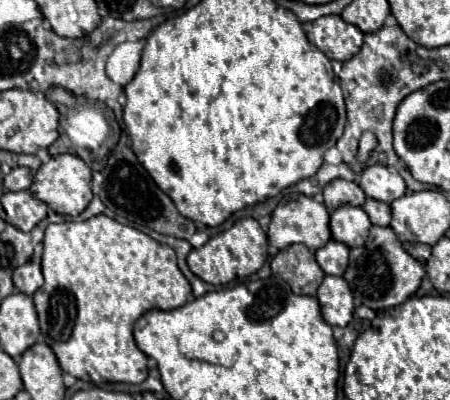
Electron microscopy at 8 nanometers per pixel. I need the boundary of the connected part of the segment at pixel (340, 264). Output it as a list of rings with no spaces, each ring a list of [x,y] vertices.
[[[329,240],[315,252],[315,258],[325,274],[343,276],[349,262],[349,248],[337,240]]]

